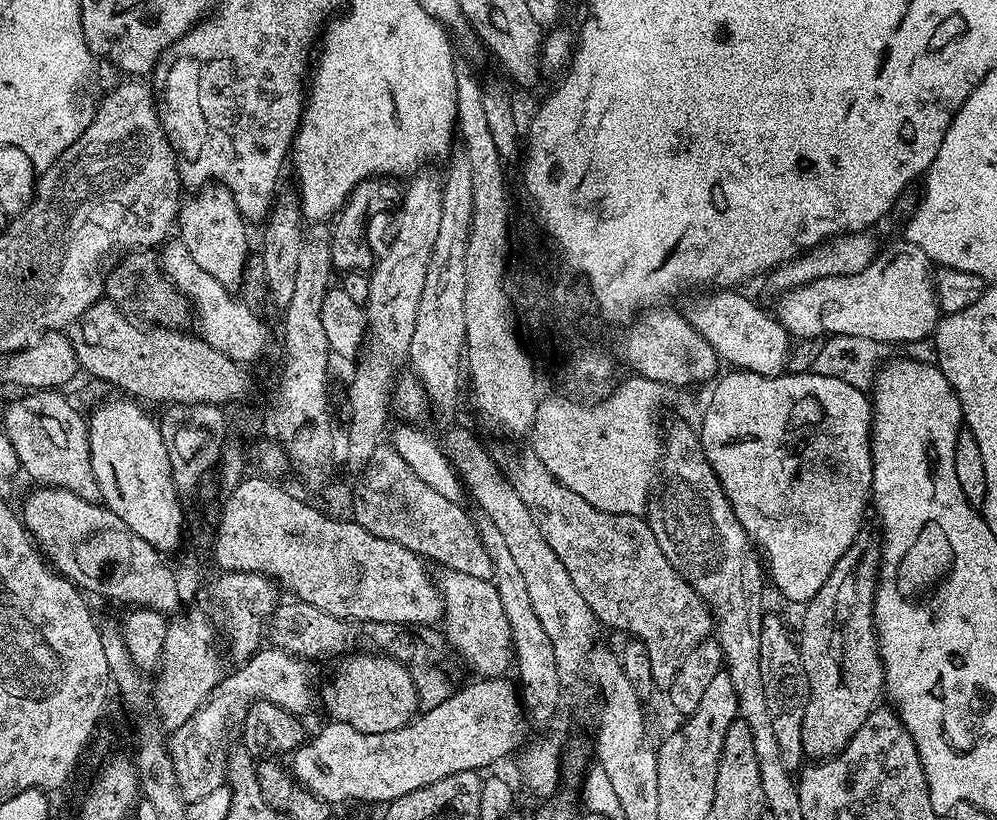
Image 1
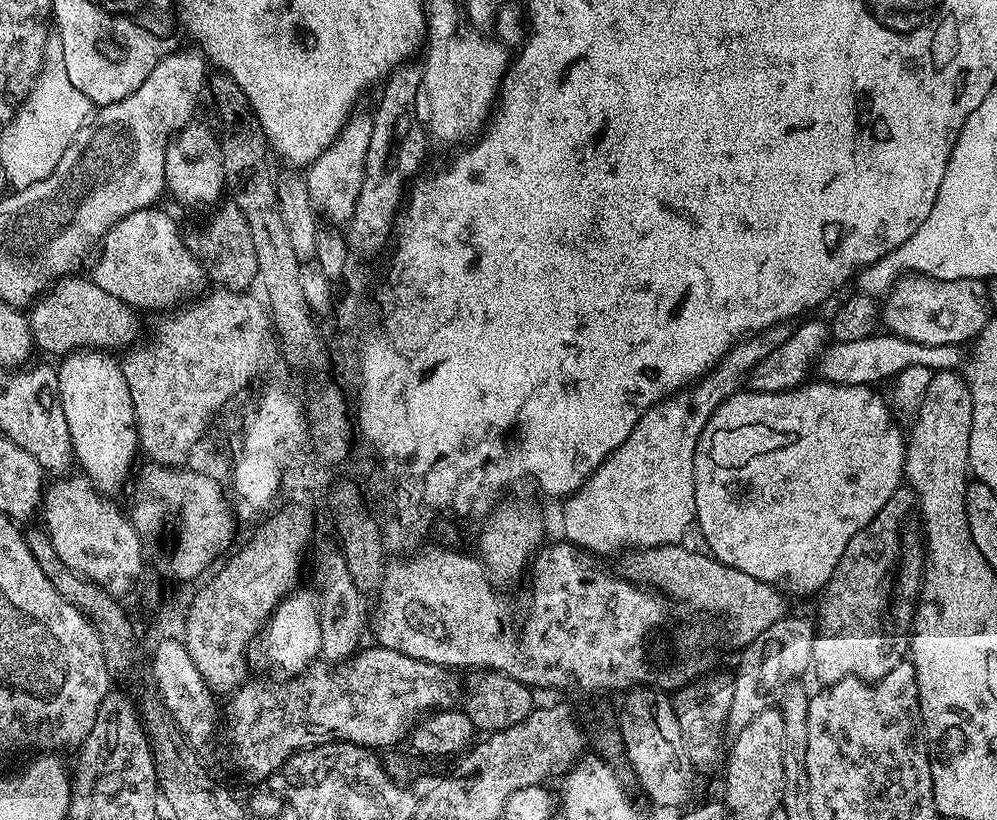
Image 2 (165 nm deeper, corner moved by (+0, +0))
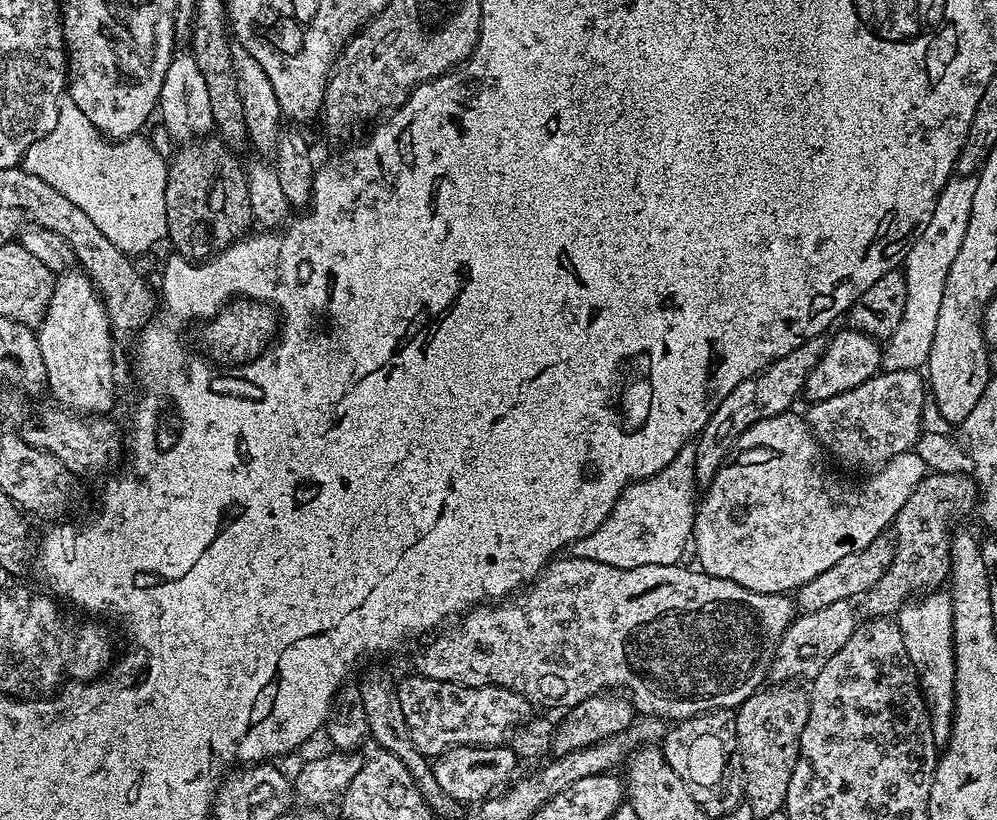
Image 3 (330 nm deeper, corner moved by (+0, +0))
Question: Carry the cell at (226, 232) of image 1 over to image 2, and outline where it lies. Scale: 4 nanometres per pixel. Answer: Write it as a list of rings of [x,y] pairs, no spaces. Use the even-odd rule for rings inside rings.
[[[191,122],[185,125],[180,132],[176,133],[175,136],[169,140],[168,145],[166,146],[166,166],[164,167],[164,187],[166,189],[167,195],[170,197],[173,196],[180,204],[212,204],[215,205],[217,201],[221,199],[220,195],[225,195],[226,185],[224,183],[224,167],[222,166],[222,154],[220,153],[220,141],[218,139],[217,133],[212,132],[204,124],[198,124],[198,122]]]

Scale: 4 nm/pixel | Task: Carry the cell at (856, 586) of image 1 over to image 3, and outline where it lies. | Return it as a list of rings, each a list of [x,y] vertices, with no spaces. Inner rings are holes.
[[[929,471],[922,478],[922,482],[918,482],[918,486],[914,490],[914,494],[910,494],[910,498],[906,498],[906,506],[902,506],[902,510],[898,510],[894,521],[894,551],[892,553],[892,561],[886,570],[886,574],[882,574],[882,578],[878,578],[876,585],[872,587],[866,594],[868,600],[868,608],[873,617],[888,618],[893,614],[899,613],[905,604],[909,603],[921,590],[936,590],[941,587],[940,584],[949,579],[952,574],[952,537],[953,529],[948,529],[948,520],[952,520],[955,516],[960,516],[963,512],[968,512],[977,507],[980,498],[980,489],[976,483],[976,479],[967,476],[965,472],[933,472]]]

